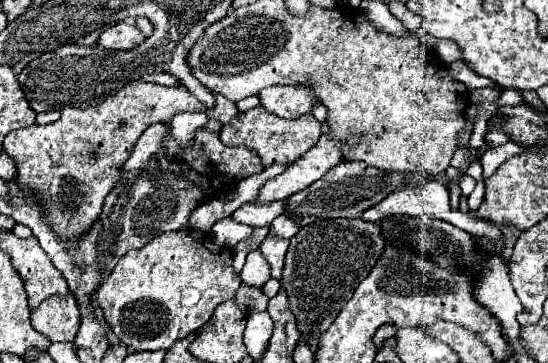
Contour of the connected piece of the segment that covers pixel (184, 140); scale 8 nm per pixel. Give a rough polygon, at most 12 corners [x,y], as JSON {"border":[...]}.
{"border":[[182,113],[170,123],[172,137],[182,149],[194,143],[206,123],[204,113]]}

